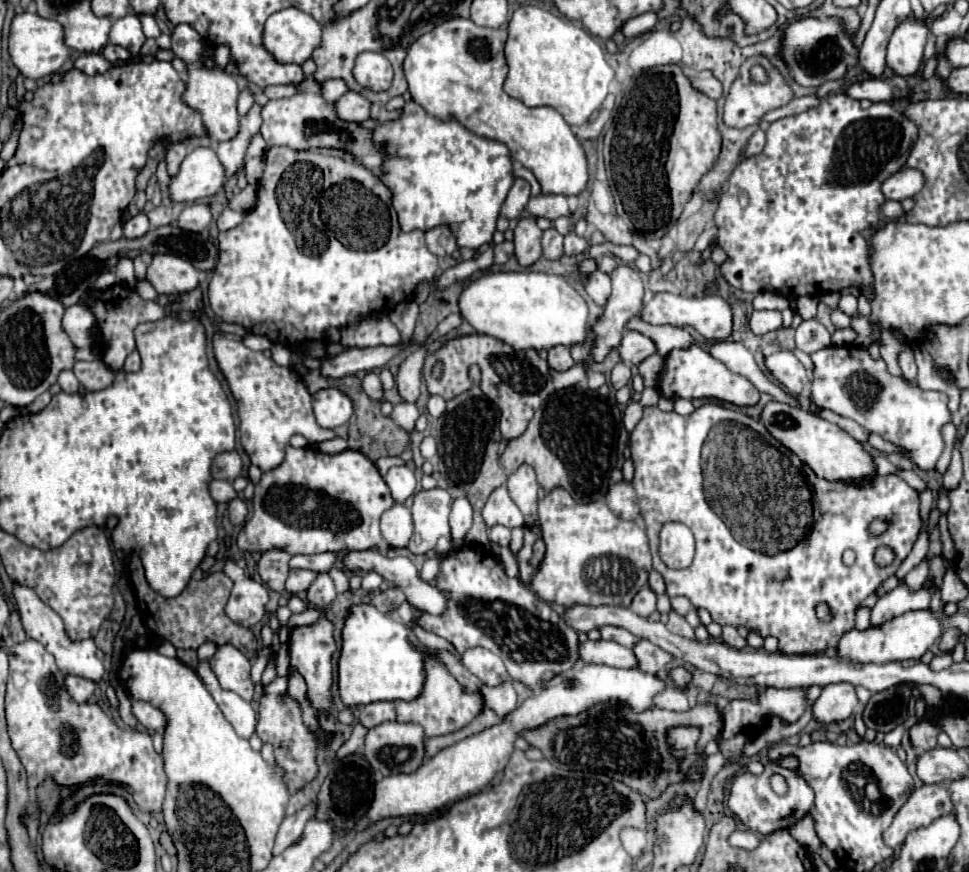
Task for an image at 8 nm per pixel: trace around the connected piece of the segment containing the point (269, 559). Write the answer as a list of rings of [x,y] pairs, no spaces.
[[[271,548],[257,562],[257,572],[261,580],[275,592],[285,590],[285,580],[289,574],[289,558],[291,554],[285,552],[283,548]]]

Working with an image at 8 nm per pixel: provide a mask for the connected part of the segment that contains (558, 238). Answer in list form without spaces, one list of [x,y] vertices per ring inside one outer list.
[[[555,228],[543,232],[543,254],[549,260],[557,260],[563,254],[563,236]]]

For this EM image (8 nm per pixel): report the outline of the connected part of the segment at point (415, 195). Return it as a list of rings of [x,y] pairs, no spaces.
[[[413,100],[405,104],[403,116],[399,120],[377,124],[373,140],[377,144],[385,142],[387,146],[389,158],[385,162],[385,176],[381,180],[393,190],[393,206],[399,214],[399,224],[403,232],[411,232],[415,228],[429,230],[439,224],[449,224],[453,234],[457,236],[459,246],[479,248],[491,242],[501,204],[513,184],[513,160],[505,144],[481,138],[455,120],[441,122],[429,116]]]

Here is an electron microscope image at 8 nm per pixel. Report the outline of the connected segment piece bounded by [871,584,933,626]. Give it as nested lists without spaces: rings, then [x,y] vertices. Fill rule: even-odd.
[[[905,584],[897,586],[895,590],[887,592],[877,600],[877,604],[871,608],[871,626],[881,626],[885,620],[891,620],[895,616],[901,616],[909,610],[925,610],[931,602],[931,586],[923,586],[921,590],[913,592]]]

